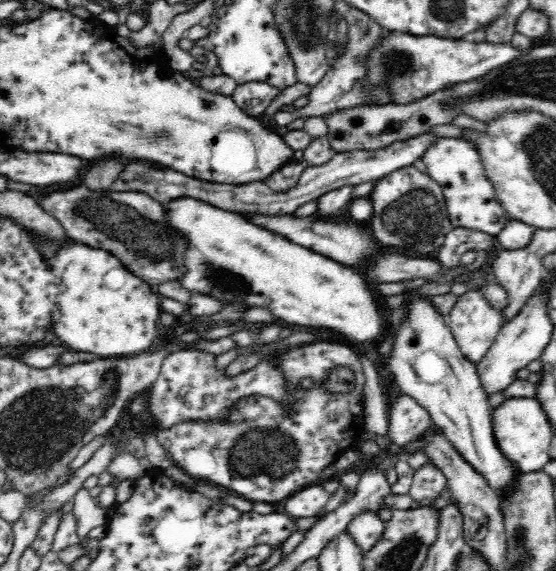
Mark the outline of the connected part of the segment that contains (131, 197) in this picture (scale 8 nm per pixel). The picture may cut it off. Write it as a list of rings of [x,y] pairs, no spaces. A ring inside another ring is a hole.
[[[79,182],[52,193],[43,189],[38,197],[42,197],[39,206],[59,220],[72,241],[112,253],[133,275],[153,288],[185,275],[187,266],[183,264],[183,255],[189,240],[167,222],[167,209],[153,197],[137,191],[93,192]]]

